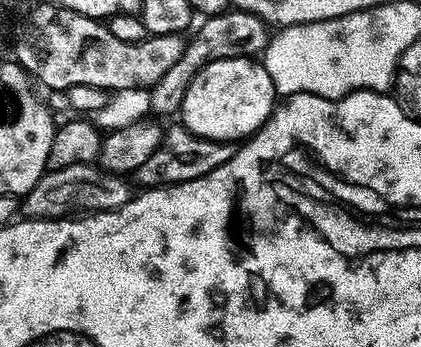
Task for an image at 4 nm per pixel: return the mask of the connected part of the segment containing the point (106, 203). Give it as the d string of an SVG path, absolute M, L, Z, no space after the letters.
M75 164L66 166L66 170L45 171L40 181L23 196L22 212L29 220L58 220L76 213L109 212L132 199L134 192L128 189L128 182L125 177L105 172L96 164Z

